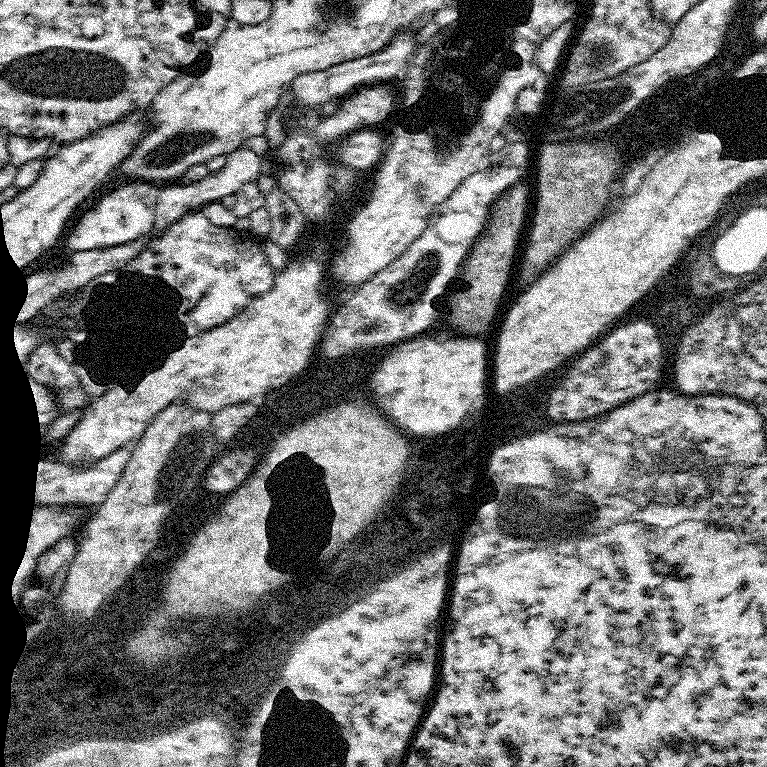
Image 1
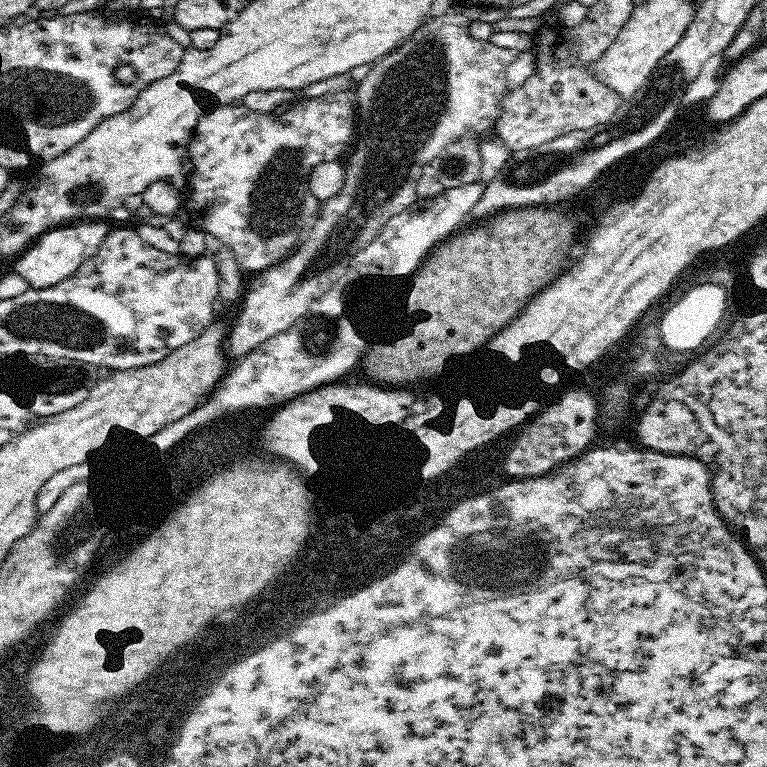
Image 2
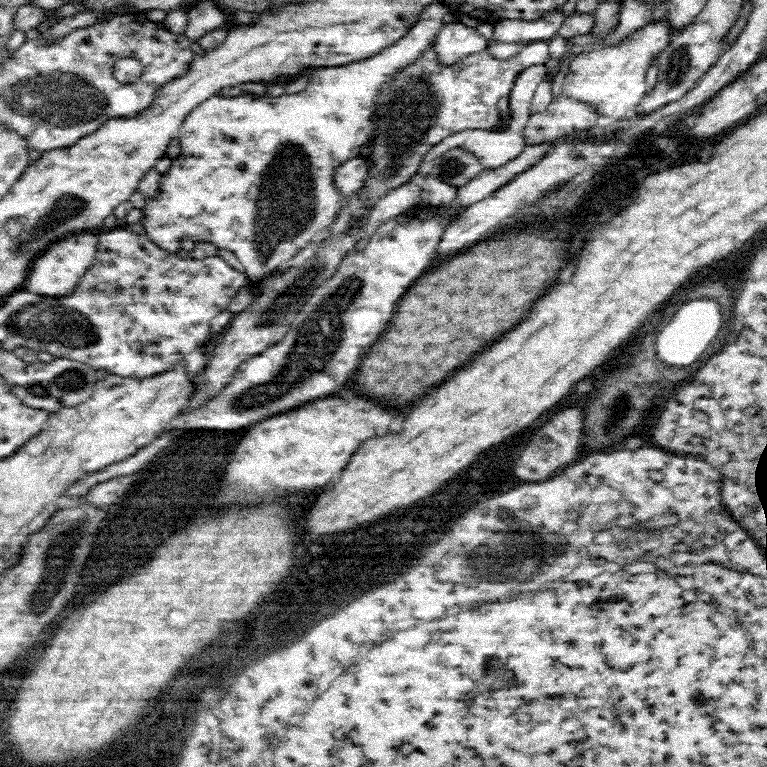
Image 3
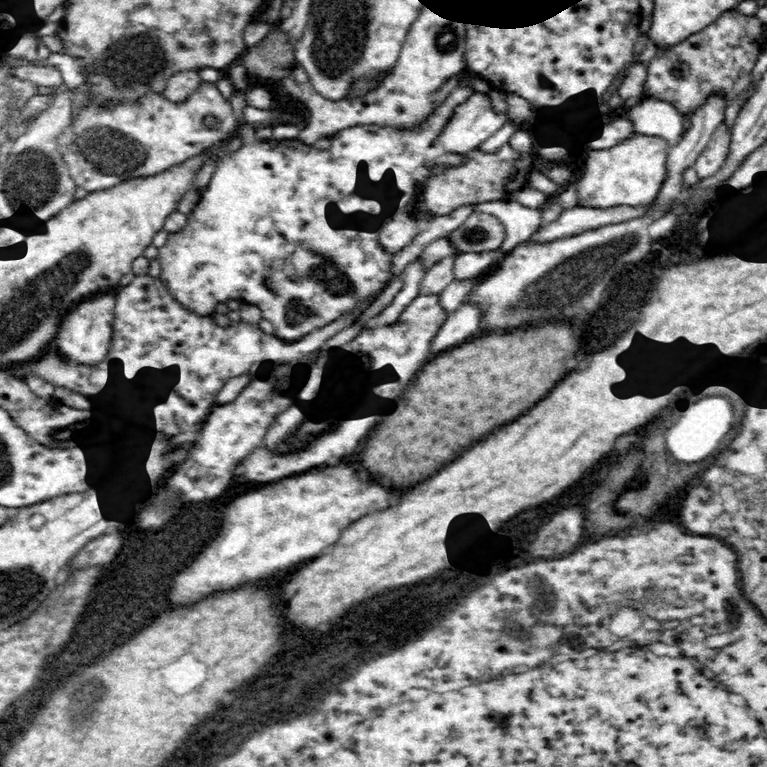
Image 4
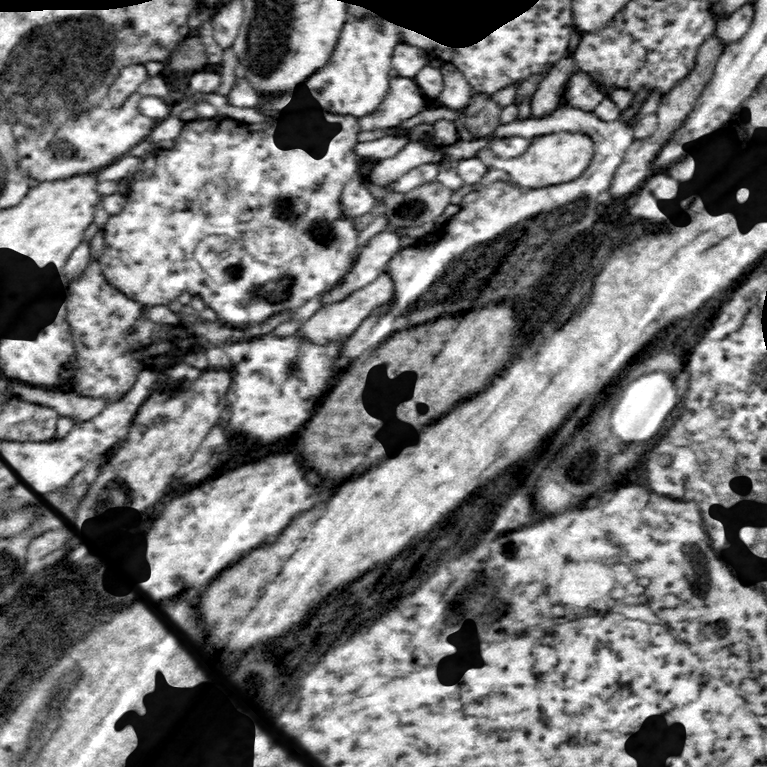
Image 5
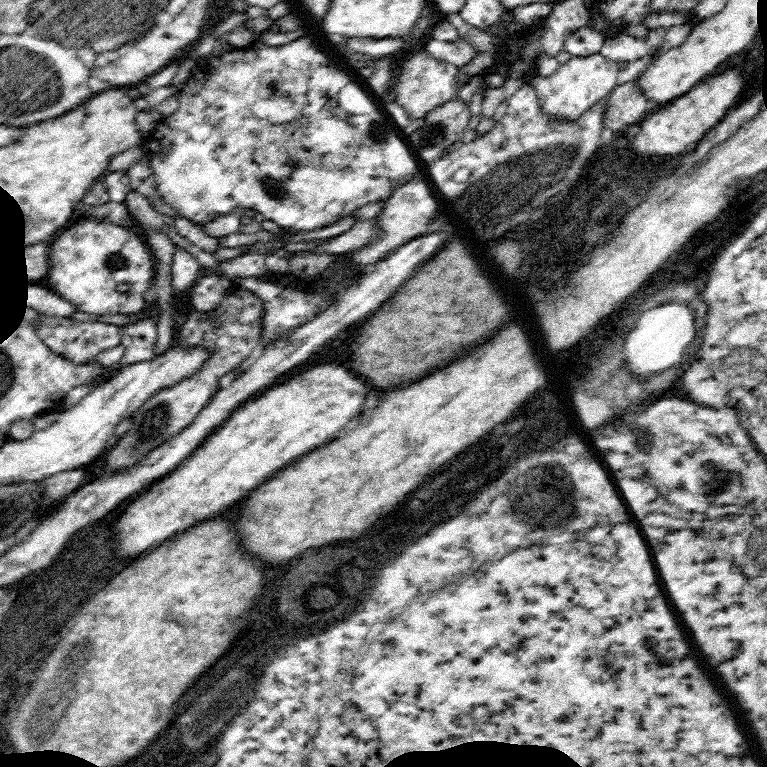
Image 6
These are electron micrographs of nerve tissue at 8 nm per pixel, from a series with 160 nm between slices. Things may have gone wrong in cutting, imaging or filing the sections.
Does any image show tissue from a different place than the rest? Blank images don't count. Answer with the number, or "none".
none

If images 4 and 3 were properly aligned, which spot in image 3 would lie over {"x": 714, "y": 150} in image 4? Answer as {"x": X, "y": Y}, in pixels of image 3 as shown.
{"x": 682, "y": 68}

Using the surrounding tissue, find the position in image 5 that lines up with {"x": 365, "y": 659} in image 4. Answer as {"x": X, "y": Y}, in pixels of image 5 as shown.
{"x": 315, "y": 646}

